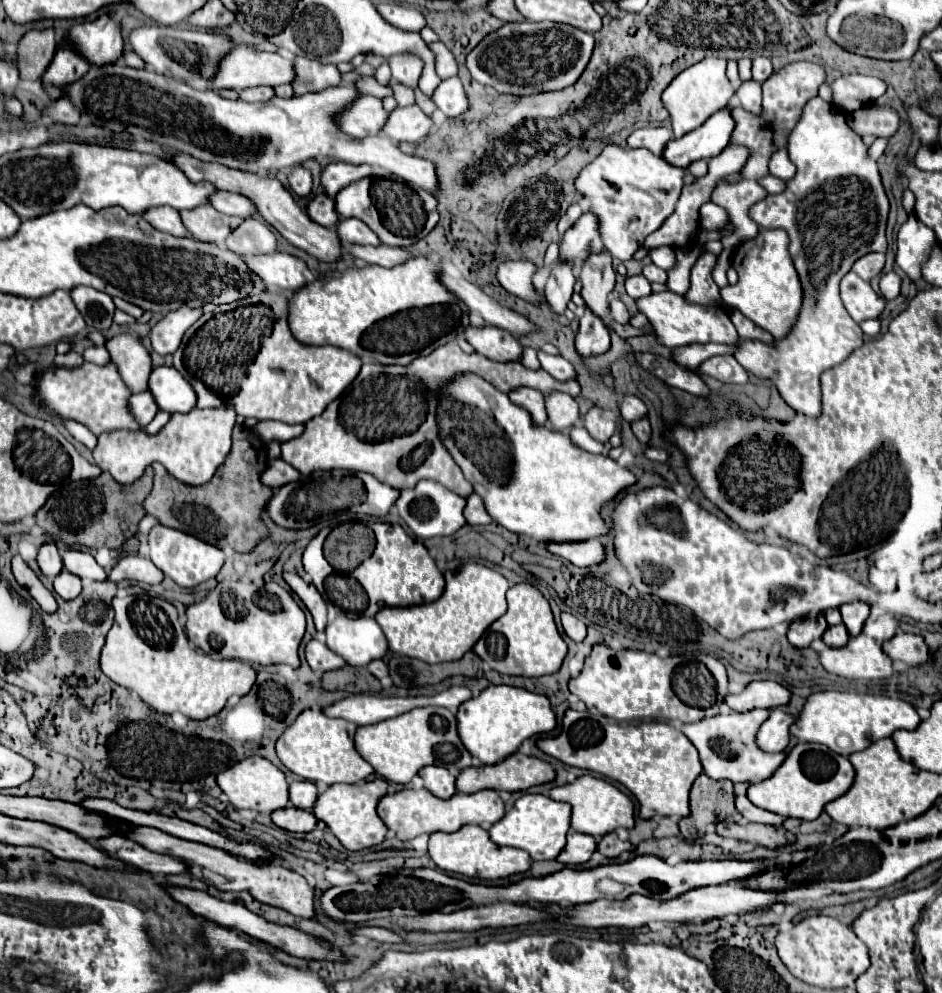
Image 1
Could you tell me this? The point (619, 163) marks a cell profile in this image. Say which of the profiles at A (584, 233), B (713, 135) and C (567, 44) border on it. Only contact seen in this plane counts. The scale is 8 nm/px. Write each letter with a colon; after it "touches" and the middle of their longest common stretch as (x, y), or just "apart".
A: touches (598, 226)
B: touches (672, 163)
C: apart

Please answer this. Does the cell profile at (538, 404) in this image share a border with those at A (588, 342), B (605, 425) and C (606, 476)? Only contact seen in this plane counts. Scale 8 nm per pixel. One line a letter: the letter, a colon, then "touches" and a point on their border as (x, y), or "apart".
A: apart
B: apart
C: touches (526, 411)

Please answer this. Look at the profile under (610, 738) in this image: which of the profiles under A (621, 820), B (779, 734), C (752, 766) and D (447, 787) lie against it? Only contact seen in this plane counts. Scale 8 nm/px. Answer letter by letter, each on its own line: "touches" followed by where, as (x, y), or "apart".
A: touches (605, 778)
B: apart
C: touches (694, 747)
D: apart

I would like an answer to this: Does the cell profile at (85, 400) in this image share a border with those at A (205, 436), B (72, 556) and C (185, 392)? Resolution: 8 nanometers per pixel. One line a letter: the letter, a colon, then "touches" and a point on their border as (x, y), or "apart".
A: touches (137, 430)
B: apart
C: touches (166, 411)

